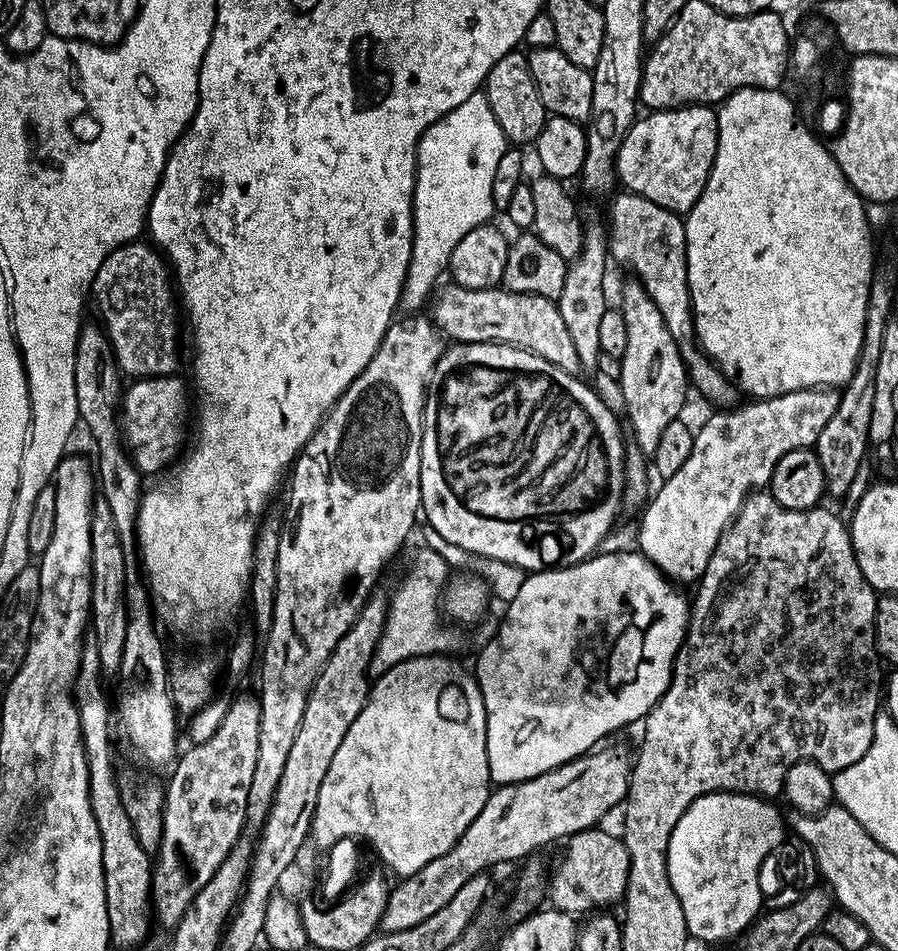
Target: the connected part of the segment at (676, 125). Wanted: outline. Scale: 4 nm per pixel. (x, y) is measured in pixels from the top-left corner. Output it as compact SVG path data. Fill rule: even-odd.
M707 104L652 110L630 126L616 155L616 175L625 189L671 212L686 214L698 202L718 150L717 109Z

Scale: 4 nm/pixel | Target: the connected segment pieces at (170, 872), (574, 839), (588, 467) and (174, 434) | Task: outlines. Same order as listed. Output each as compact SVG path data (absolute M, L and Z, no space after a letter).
M255 695L236 696L210 740L189 747L189 752L181 751L171 769L172 777L166 780L164 789L162 838L152 865L152 911L158 924L165 930L176 927L184 911L194 902L198 890L202 890L202 886L214 878L218 866L226 862L226 854L230 854L230 850L242 839L250 782L254 778L254 765L258 762L259 725L259 699Z
M600 826L588 828L567 837L563 845L564 857L553 872L551 869L546 884L546 896L551 907L560 912L592 914L597 910L611 909L608 908L611 904L619 905L623 901L628 881L628 851L617 833L615 836L602 829Z
M453 343L451 346L445 347L444 353L441 354L440 360L434 366L432 378L428 382L428 394L424 398L424 429L422 430L422 450L420 451L420 506L422 509L423 519L426 520L427 527L433 528L440 534L442 538L446 538L447 542L452 542L456 546L460 546L462 550L466 550L472 556L484 556L486 559L498 559L500 562L510 563L512 566L523 568L525 573L542 572L546 568L568 568L572 564L577 564L588 559L601 547L600 543L608 536L608 531L612 528L612 523L616 520L616 508L612 505L612 492L616 494L623 493L624 490L624 453L626 451L626 443L620 437L620 424L616 421L616 416L612 412L604 412L608 408L608 404L591 388L588 384L583 384L583 379L566 374L562 370L558 370L558 366L550 366L550 362L546 362L546 358L535 356L532 352L527 352L521 348L515 348L509 344L462 344Z
M173 374L133 379L129 383L132 385L123 389L118 409L122 443L133 466L141 474L163 469L181 455L180 435L184 432L184 411L187 408L189 411L190 400L184 397L184 384L178 377Z

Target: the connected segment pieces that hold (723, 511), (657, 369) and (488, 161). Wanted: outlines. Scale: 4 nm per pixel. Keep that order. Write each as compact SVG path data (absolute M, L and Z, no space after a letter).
M825 386L756 398L744 402L748 404L713 411L713 416L695 429L690 458L643 505L638 551L677 585L695 585L706 570L720 535L740 513L748 493L771 485L774 466L778 466L782 454L815 446L822 426L838 410L839 401L840 392Z
M631 282L620 292L618 307L626 318L626 354L620 359L620 396L628 411L628 424L632 427L635 447L650 458L658 450L658 438L662 438L670 422L681 419L680 411L688 400L690 385L688 371L684 369L682 354L666 330L666 322L658 306L646 294L639 282Z
M483 91L470 94L462 106L454 106L450 114L438 118L422 134L416 147L416 185L412 191L412 253L400 295L400 308L405 313L419 313L423 309L420 307L429 303L436 279L448 272L454 246L470 230L493 219L494 170L498 170L498 161L509 148L510 141L502 134L502 126L498 126Z

